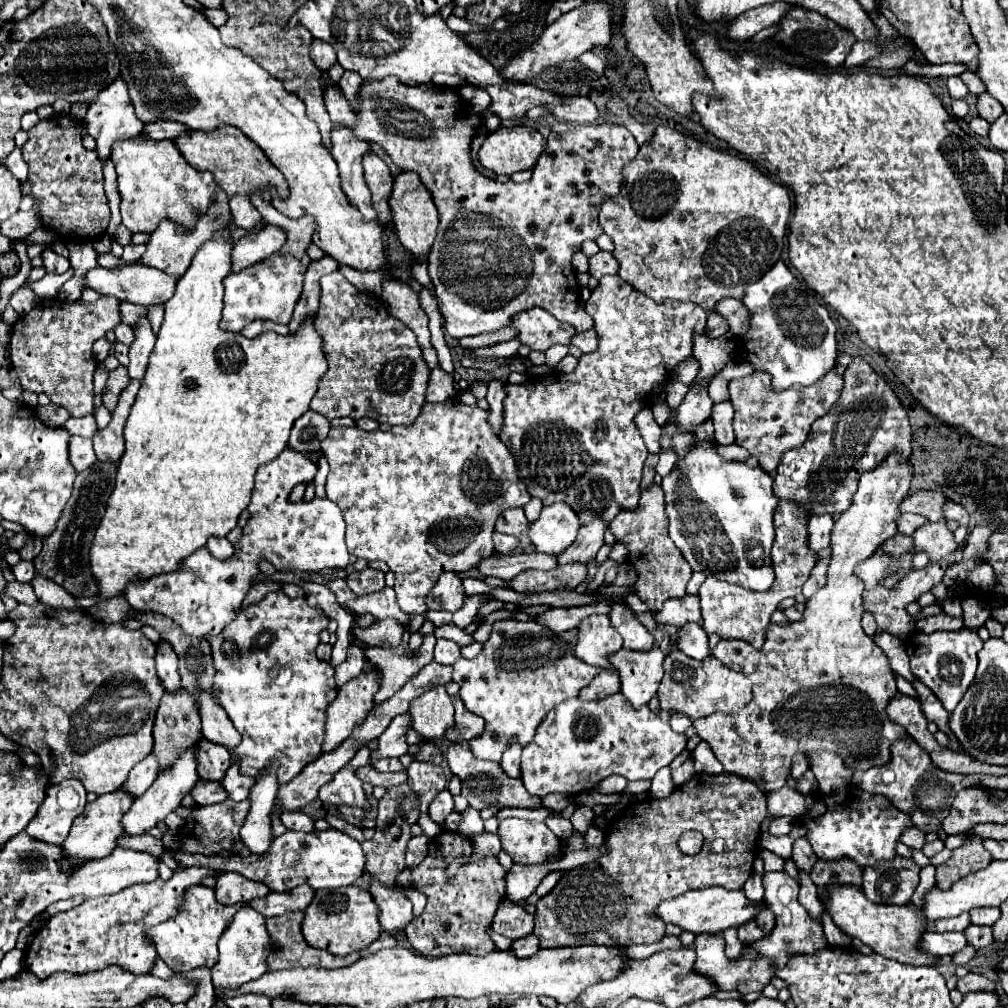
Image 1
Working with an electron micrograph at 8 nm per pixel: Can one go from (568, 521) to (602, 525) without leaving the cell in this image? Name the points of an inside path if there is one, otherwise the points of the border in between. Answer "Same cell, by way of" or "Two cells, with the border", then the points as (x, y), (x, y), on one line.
Two cells, with the border (558, 555), (564, 552), (564, 550), (568, 548), (570, 544), (574, 543), (574, 540), (576, 540), (577, 535), (579, 535), (579, 529), (581, 525)

